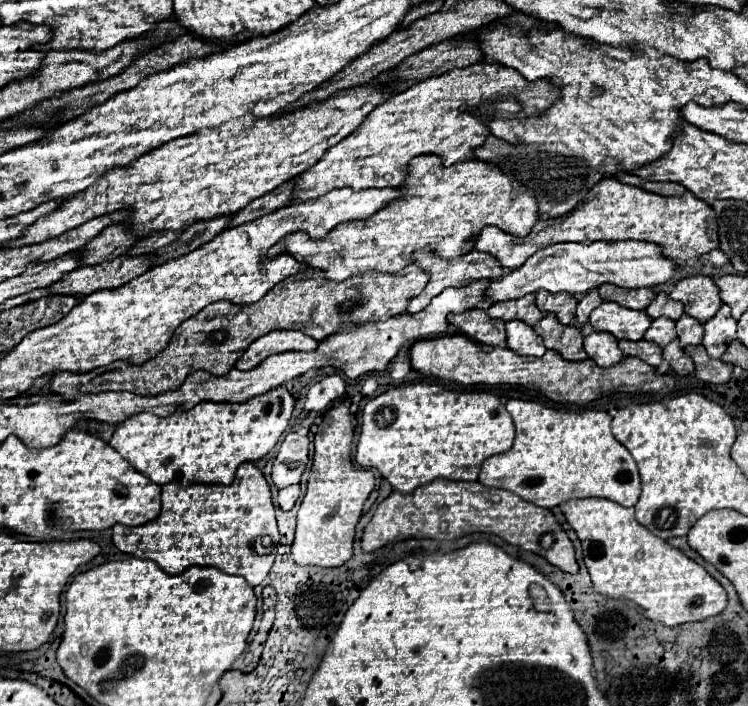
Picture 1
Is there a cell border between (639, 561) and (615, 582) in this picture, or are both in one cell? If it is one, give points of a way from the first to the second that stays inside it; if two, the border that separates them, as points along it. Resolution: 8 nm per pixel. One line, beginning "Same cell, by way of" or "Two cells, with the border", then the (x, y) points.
Same cell, by way of (628, 575)

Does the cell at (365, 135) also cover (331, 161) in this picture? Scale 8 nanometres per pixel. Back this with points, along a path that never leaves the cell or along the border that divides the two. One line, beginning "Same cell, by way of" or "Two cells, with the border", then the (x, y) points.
Same cell, by way of (346, 148)

